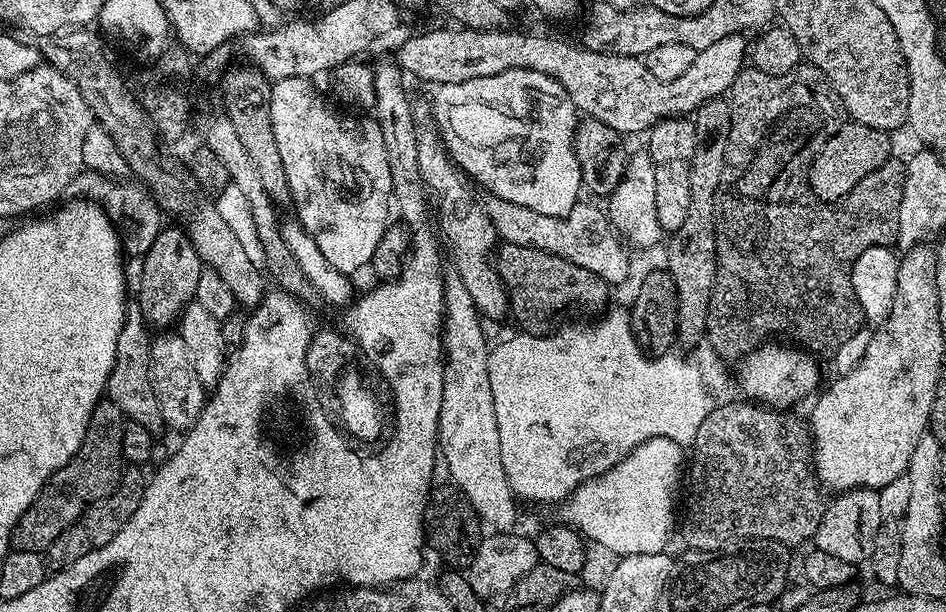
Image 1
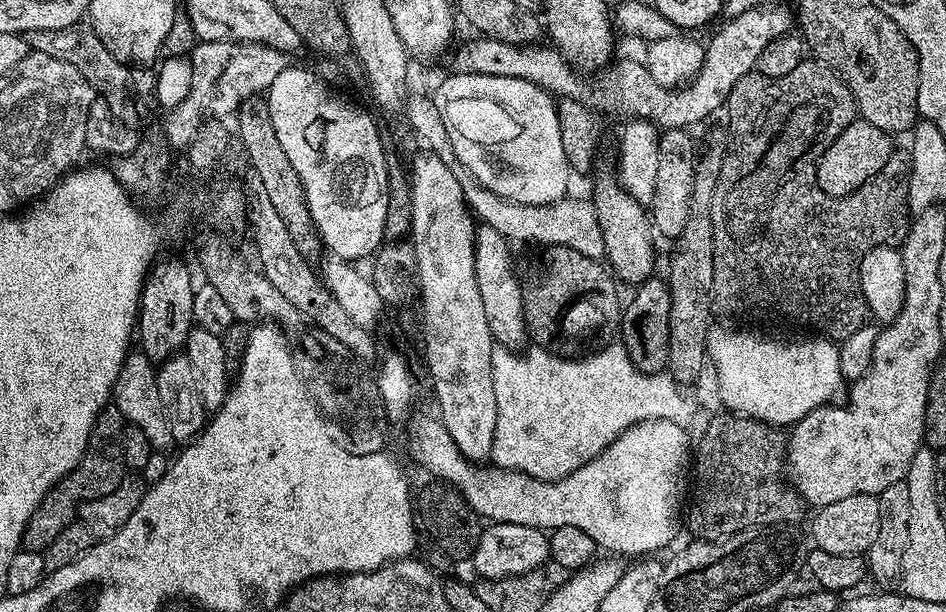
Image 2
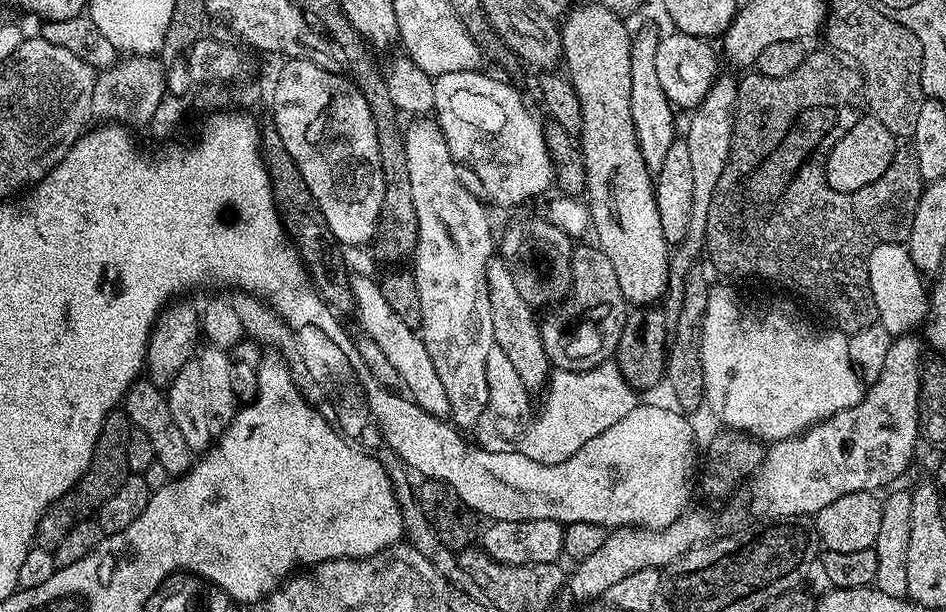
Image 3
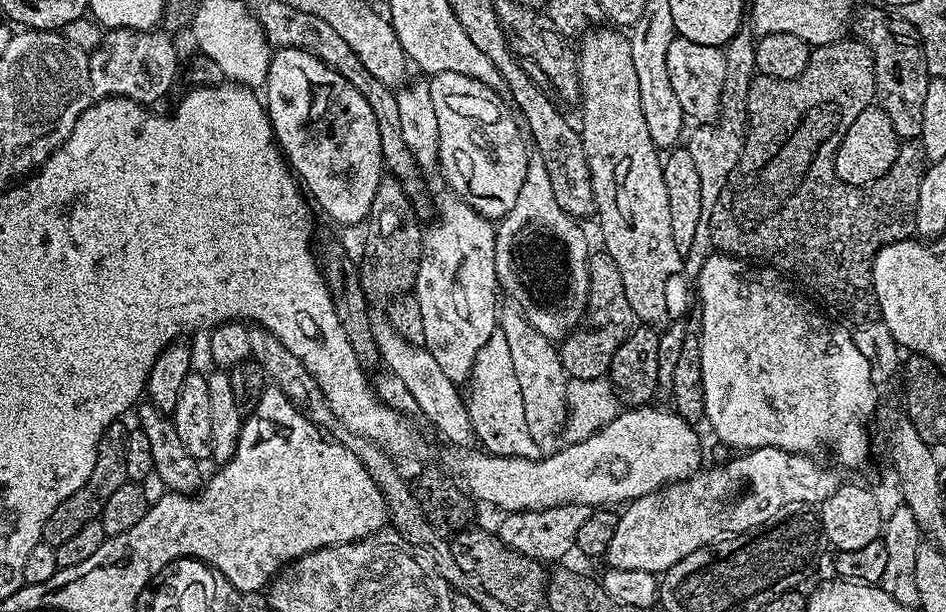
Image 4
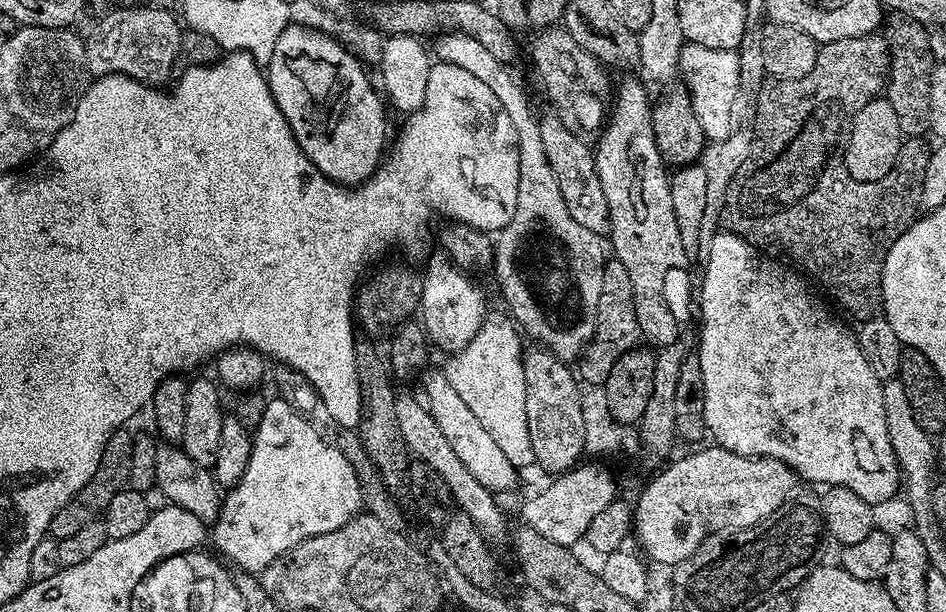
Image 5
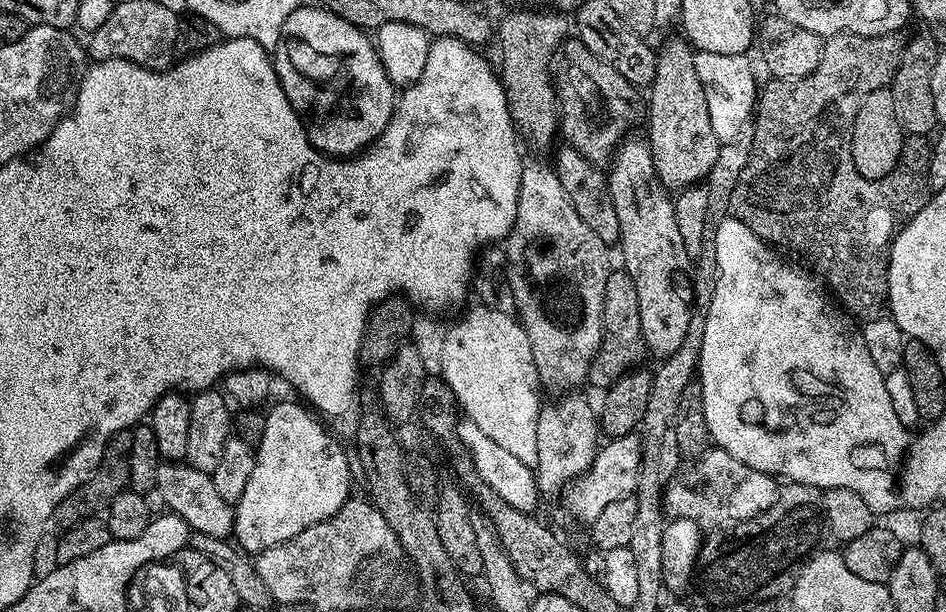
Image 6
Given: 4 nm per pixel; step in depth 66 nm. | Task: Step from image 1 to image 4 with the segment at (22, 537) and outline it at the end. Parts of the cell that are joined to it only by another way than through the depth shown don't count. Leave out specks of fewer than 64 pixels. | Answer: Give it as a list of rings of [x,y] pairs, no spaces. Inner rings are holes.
[[[116,426],[109,428],[100,439],[98,458],[94,462],[94,474],[90,474],[90,478],[86,478],[86,486],[82,486],[82,490],[74,490],[74,494],[70,494],[70,498],[66,498],[66,502],[62,502],[62,506],[58,506],[58,510],[54,510],[54,514],[50,514],[50,518],[46,518],[43,543],[48,544],[51,548],[56,549],[58,546],[62,546],[62,542],[67,542],[71,536],[78,534],[78,530],[82,530],[82,526],[99,520],[102,506],[106,506],[110,494],[114,494],[114,490],[118,490],[118,486],[129,483],[126,474],[126,450],[124,449],[126,436],[123,431],[120,433],[118,429],[119,427]]]

